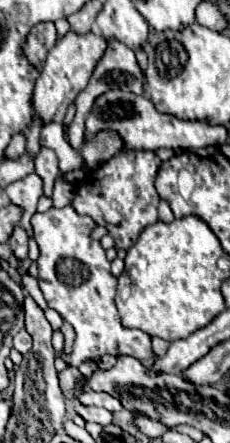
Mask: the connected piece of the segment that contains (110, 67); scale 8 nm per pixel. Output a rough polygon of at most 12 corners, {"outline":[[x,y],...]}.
{"outline":[[107,40],[87,88],[75,98],[67,140],[83,144],[83,122],[95,98],[121,88],[143,94],[135,52]]}

